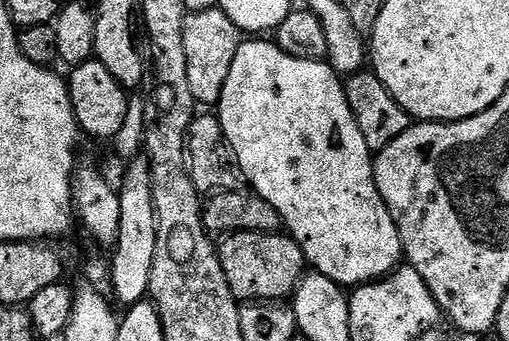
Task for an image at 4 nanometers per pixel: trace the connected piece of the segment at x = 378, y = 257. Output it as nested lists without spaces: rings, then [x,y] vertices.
[[[245,40],[235,52],[235,64],[231,64],[231,73],[227,76],[227,84],[223,86],[223,96],[219,103],[219,117],[223,124],[225,139],[237,158],[238,171],[244,181],[251,185],[252,193],[258,194],[271,208],[279,212],[288,237],[293,238],[305,254],[306,263],[316,273],[335,280],[342,288],[356,288],[366,282],[376,282],[377,279],[393,273],[403,262],[403,251],[399,240],[399,228],[395,228],[395,220],[379,192],[373,179],[374,155],[367,148],[367,140],[363,140],[363,132],[359,132],[359,124],[355,124],[355,116],[351,116],[351,104],[347,104],[344,81],[334,72],[328,61],[316,58],[300,58],[291,56],[279,48],[276,41]]]

